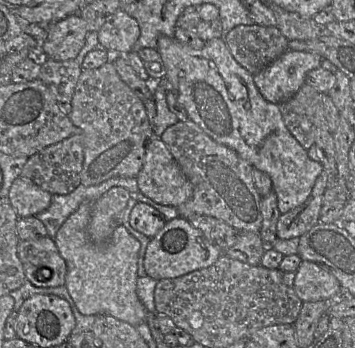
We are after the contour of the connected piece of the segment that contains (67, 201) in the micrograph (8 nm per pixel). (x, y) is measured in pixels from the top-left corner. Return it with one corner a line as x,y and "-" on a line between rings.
115,177
94,186
80,184
66,195
52,195
49,208
36,215
45,225
47,236
54,239
60,227
82,202
96,202
114,186
126,188
131,195
139,192
136,178

